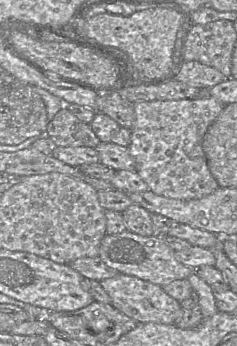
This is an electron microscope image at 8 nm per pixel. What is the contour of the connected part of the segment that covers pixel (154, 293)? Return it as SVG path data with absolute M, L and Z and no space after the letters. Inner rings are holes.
M117 274L112 278L100 281L100 285L109 294L111 305L138 323L154 322L174 325L182 318L180 302L167 294L162 287L157 284L135 276Z

